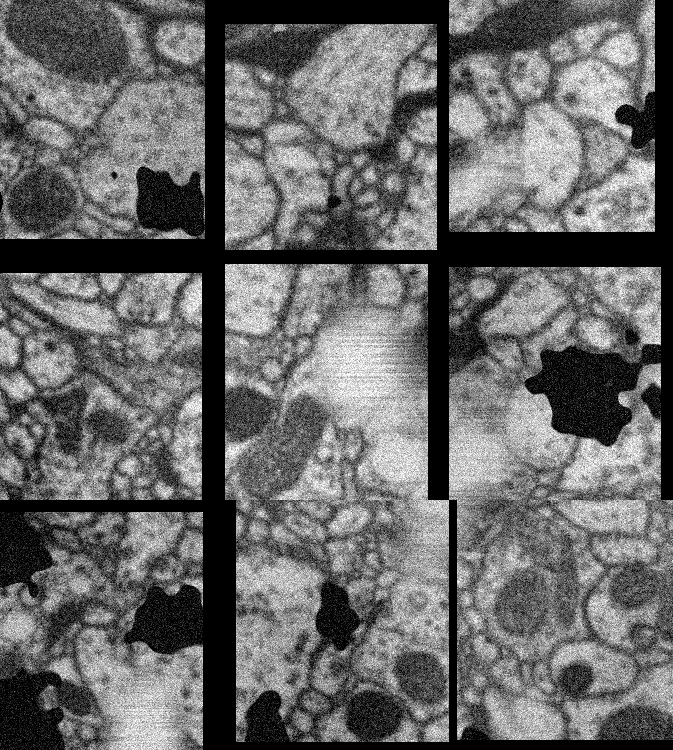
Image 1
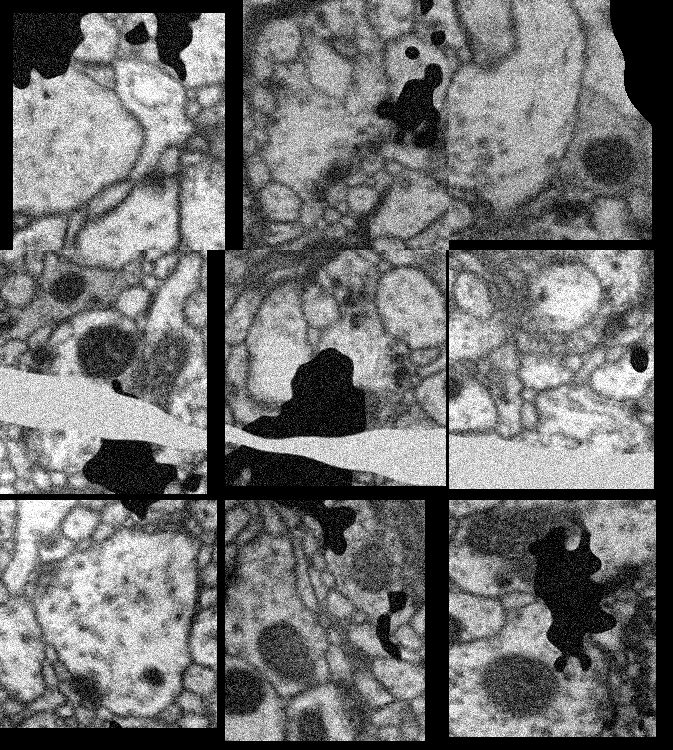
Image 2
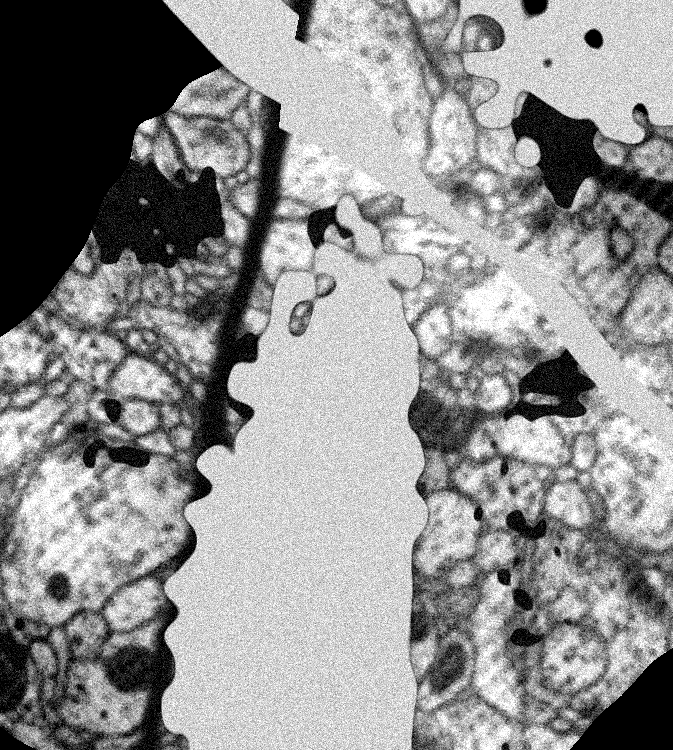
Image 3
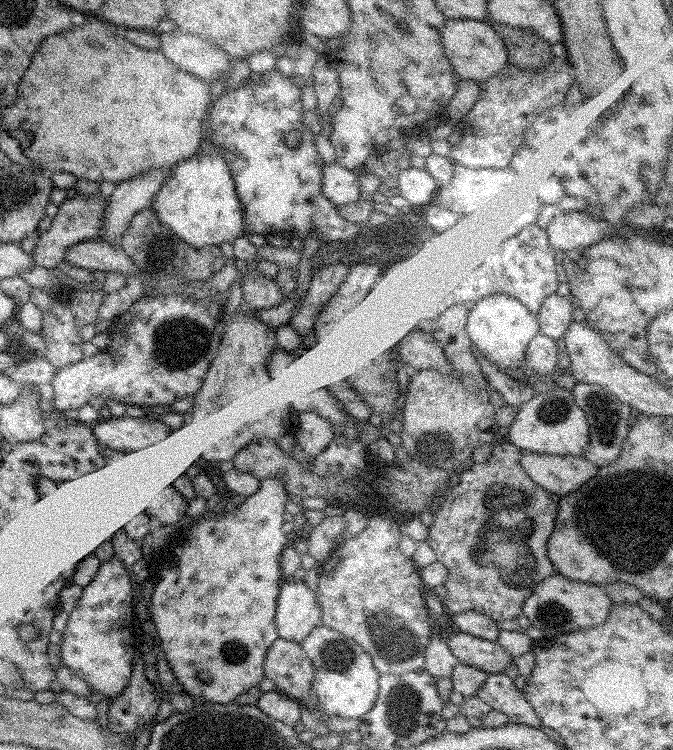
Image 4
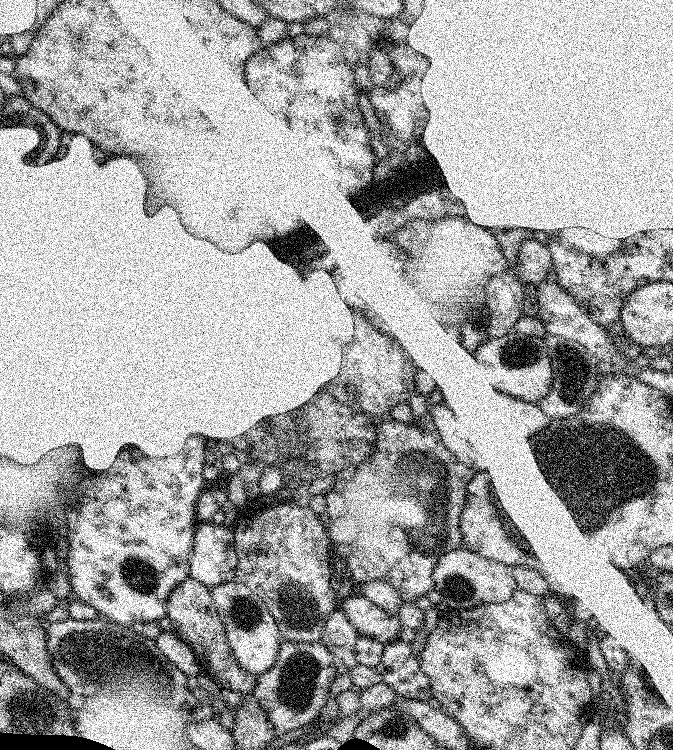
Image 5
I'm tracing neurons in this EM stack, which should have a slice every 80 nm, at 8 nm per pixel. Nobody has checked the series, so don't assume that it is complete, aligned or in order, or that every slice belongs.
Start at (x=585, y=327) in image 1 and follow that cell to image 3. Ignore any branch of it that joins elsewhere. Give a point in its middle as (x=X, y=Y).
(x=566, y=502)

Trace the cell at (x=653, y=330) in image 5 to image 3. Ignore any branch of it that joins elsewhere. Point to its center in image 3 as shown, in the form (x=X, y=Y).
(x=573, y=657)

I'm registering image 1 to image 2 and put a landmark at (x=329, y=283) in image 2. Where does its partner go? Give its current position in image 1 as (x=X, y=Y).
(x=461, y=392)

